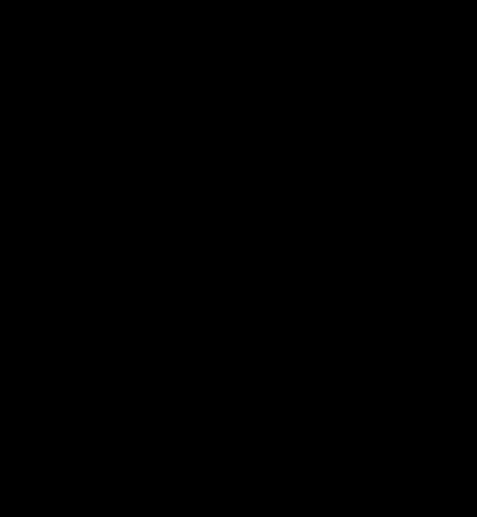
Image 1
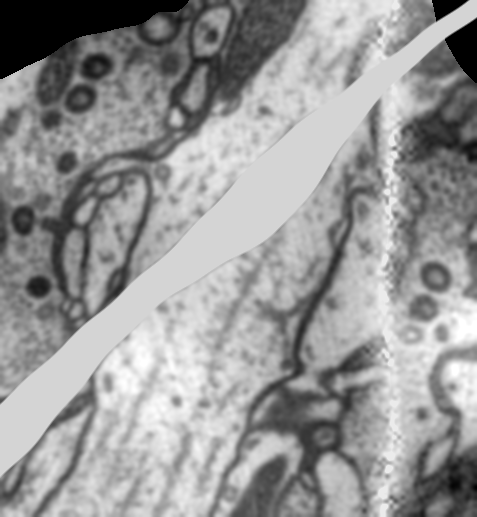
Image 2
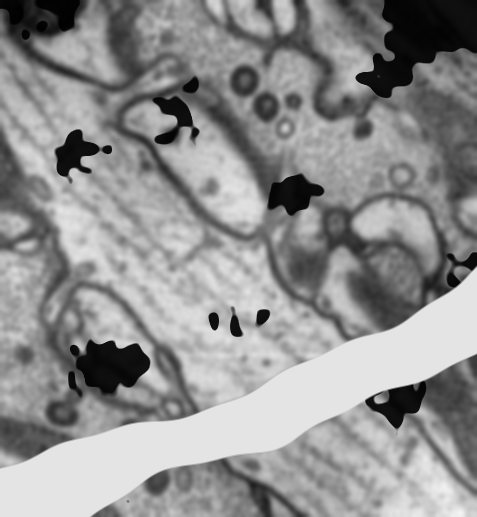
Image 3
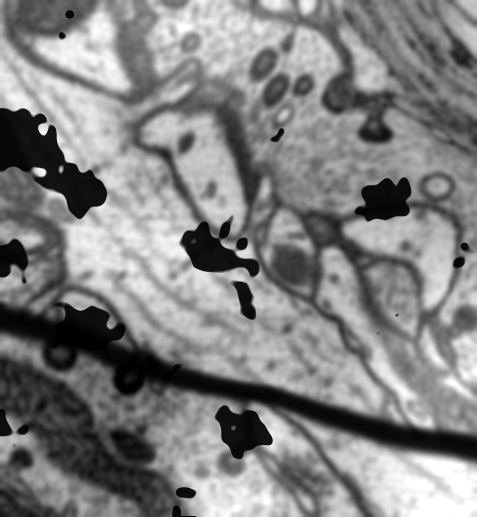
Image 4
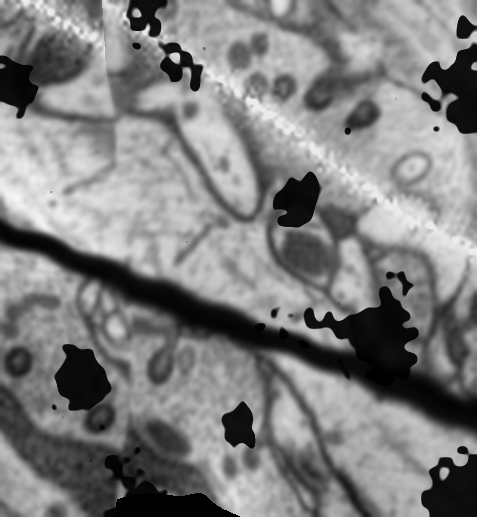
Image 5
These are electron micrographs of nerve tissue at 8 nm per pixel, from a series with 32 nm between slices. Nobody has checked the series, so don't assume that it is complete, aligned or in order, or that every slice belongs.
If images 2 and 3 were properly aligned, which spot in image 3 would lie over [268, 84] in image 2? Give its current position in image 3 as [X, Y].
[32, 143]

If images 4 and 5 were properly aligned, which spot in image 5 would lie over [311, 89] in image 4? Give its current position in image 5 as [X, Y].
[291, 91]

